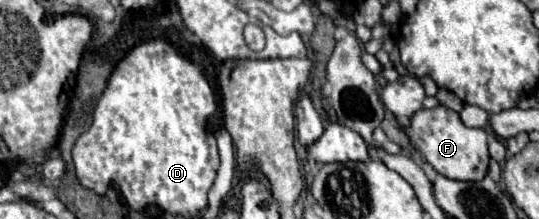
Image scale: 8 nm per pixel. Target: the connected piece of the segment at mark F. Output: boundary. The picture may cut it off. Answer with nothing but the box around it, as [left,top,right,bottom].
[411,106,489,182]

